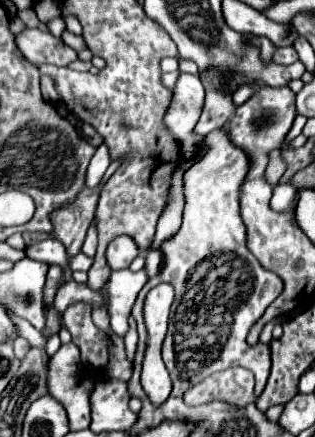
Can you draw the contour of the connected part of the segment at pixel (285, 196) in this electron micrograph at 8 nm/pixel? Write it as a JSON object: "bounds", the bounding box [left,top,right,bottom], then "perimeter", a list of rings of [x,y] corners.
{"bounds":[271,183,295,211],"perimeter":[[[279,183],[273,187],[273,197],[271,197],[271,207],[275,211],[287,211],[293,203],[295,189],[289,183]]]}

